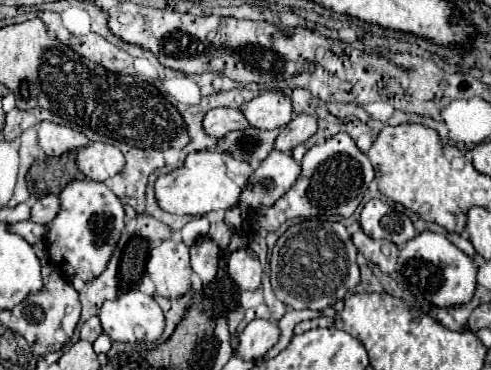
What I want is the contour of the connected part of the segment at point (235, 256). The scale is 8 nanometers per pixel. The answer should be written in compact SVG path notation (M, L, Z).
M249 247L233 251L231 257L229 257L227 267L229 267L229 273L231 273L233 281L241 289L249 289L249 291L259 289L263 269L261 269L261 263L259 263L255 251L251 251Z

